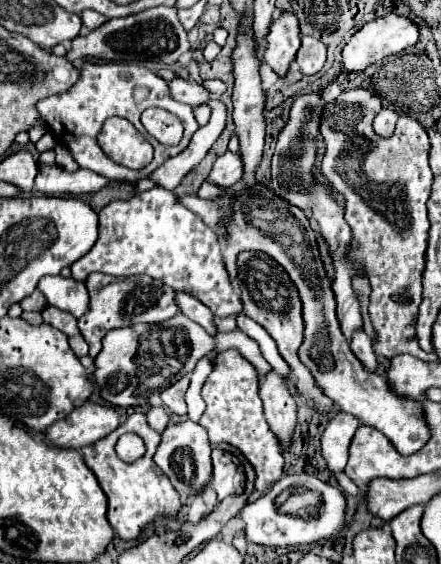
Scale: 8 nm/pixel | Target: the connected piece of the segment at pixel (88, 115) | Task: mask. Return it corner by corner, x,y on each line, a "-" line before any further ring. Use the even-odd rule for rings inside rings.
84,61
82,67
80,67
78,81
66,93
50,95
44,101
38,101
36,109
38,109
40,117
42,117
42,121
46,123
46,127
54,133
56,143
58,145
66,145
66,149
70,149
72,157
78,161
80,167
92,169
94,173
100,173
100,175
116,179
116,181
132,181
132,183
138,181
138,179
142,179
142,177
146,177
152,169
156,169
158,165
162,165
162,161
166,161
166,159
182,153
186,149
186,145
190,143
192,135
200,127
198,121
194,119
192,107
174,101
170,97
170,93
168,93
166,81
160,79
154,71
146,69
146,67
137,62
92,63
92,61
-
148,107
164,107
166,111
174,113
182,121
185,133
178,145
165,147
165,145
158,143
154,137
150,137
146,133
144,125
140,123
140,115
-
112,115
118,115
118,117
124,117
124,119
132,121
136,125
136,129
142,131
142,135
152,143
152,147
154,147
154,159
152,159
150,165
146,165
144,169
136,169
134,171
134,169
126,169
126,167
110,161
102,153
102,149
96,143
96,135
102,129
102,123
108,117
112,117

